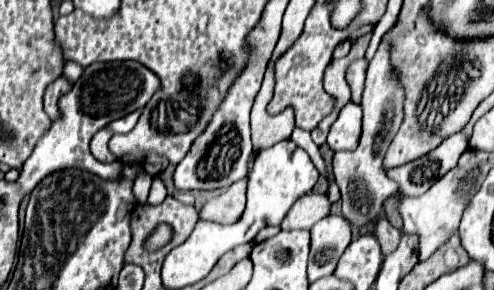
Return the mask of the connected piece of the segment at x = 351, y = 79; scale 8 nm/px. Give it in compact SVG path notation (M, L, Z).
M357 58L347 66L347 72L345 72L345 80L351 88L351 102L355 102L355 104L361 104L367 66L369 66L369 62L365 58Z

